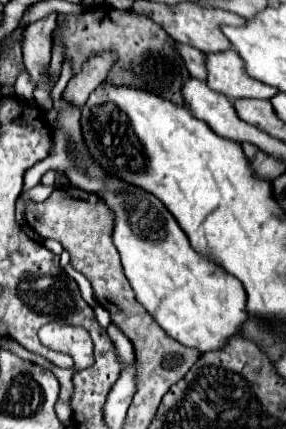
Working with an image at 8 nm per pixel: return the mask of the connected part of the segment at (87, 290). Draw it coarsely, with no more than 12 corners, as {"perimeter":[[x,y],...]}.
{"perimeter":[[71,266],[65,272],[79,284],[82,298],[92,307],[97,306],[93,289],[83,274]]}

